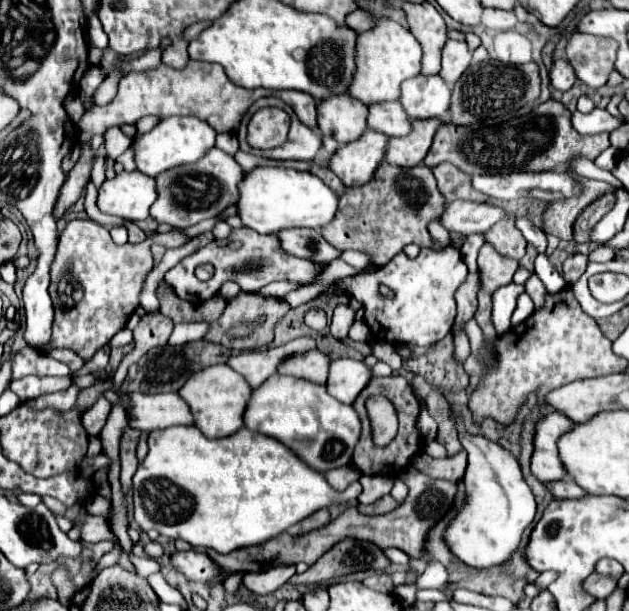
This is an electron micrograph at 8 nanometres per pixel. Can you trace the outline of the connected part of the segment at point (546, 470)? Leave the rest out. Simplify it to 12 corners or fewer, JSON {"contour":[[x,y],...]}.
{"contour":[[562,412],[538,422],[530,470],[540,482],[568,478],[558,440],[574,422]]}

